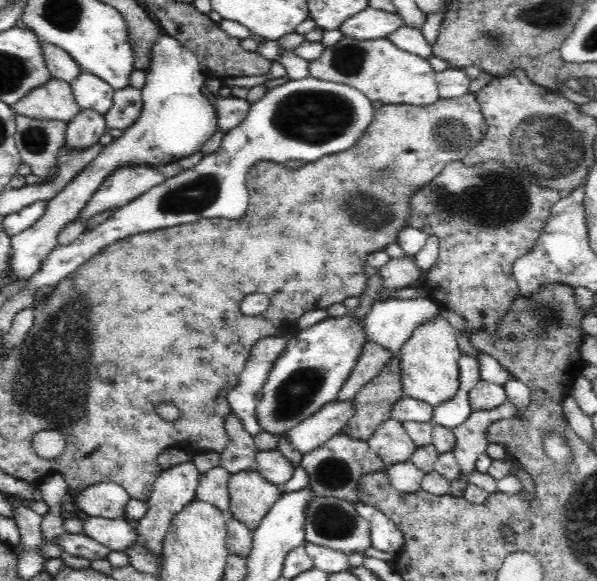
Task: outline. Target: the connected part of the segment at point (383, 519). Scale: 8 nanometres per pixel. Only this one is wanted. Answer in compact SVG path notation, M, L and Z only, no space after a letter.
M353 500L357 514L370 525L371 546L383 553L397 553L403 544L403 534L396 526L374 506Z

